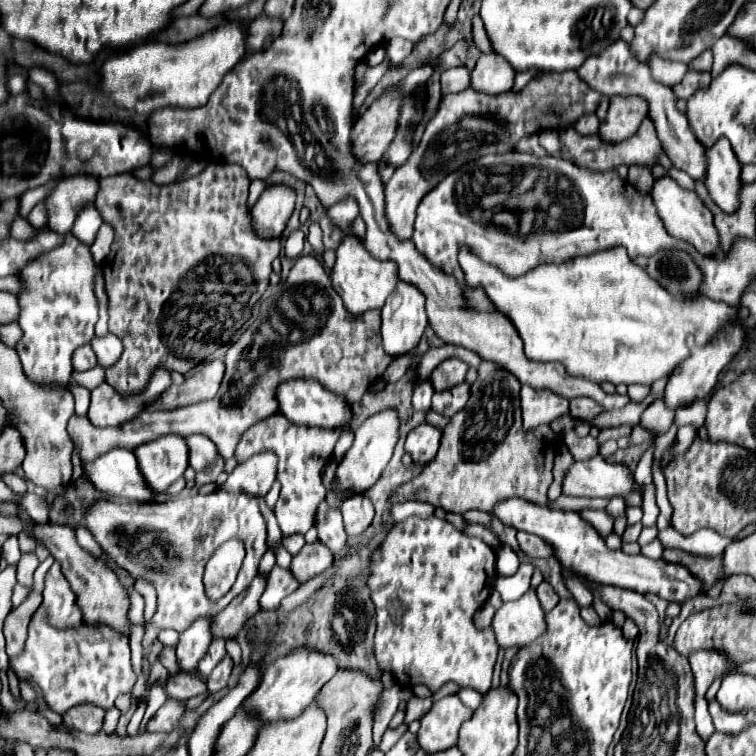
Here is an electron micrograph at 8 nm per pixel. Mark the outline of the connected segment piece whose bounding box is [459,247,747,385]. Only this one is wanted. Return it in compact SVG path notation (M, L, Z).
M623 247L575 257L561 265L539 265L521 277L505 277L497 267L479 261L467 249L461 249L459 265L465 273L465 281L473 287L483 285L487 297L511 319L525 343L525 355L529 359L559 361L565 365L567 373L595 383L651 385L657 379L669 377L671 371L691 355L691 343L703 347L711 343L723 327L743 325L747 319L747 309L715 303L703 293L695 293L695 297L675 297L673 293L667 293L659 281L649 277L643 267L629 259Z

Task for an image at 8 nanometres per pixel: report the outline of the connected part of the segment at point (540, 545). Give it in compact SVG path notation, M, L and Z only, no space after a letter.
M517 531L517 541L519 541L519 547L531 557L545 557L545 559L555 557L555 553L551 553L551 545L541 541L541 537Z

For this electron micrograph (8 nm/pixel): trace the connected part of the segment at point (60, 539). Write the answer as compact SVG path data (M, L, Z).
M45 523L35 525L35 539L43 541L51 555L61 563L63 575L71 583L71 589L77 595L77 603L83 611L83 619L87 625L111 625L111 629L119 629L119 633L131 635L131 623L127 621L127 587L117 579L117 575L103 565L101 559L83 551L75 541L75 531L67 525Z

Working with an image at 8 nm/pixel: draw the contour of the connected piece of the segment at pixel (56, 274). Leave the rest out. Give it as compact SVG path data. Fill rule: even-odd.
M67 237L61 247L37 257L21 271L21 277L29 287L19 295L19 325L23 337L15 349L23 363L23 371L31 381L57 381L67 385L71 355L77 347L91 341L97 323L97 297L93 293L95 269L97 265L89 245L75 237Z

